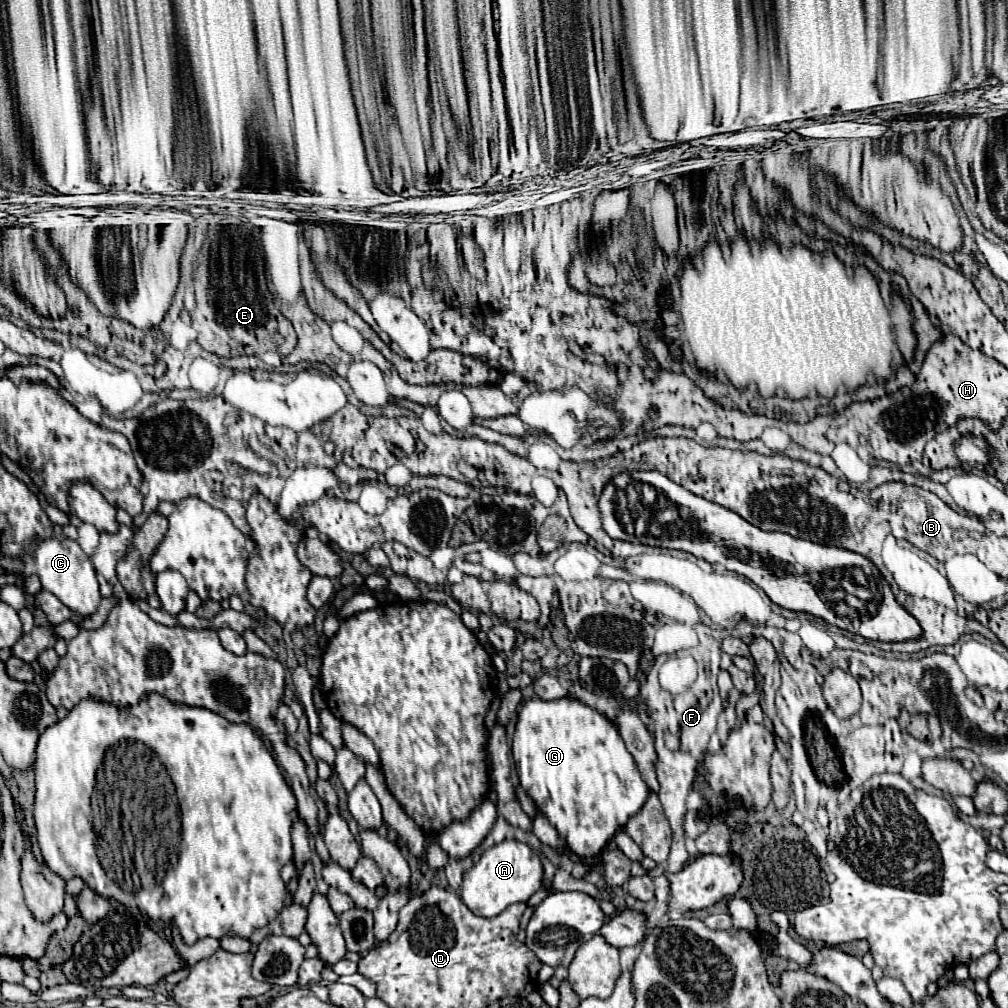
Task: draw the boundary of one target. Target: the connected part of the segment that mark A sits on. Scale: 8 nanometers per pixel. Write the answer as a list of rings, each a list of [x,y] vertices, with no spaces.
[[[504,840],[492,848],[488,848],[478,864],[464,874],[460,896],[464,904],[476,916],[498,916],[506,906],[514,902],[526,902],[534,892],[542,888],[542,860],[536,850],[518,840]]]

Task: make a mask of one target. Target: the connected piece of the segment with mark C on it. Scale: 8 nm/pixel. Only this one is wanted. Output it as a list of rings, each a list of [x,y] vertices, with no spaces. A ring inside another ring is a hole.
[[[42,540],[34,552],[34,568],[42,582],[42,588],[52,592],[64,606],[74,610],[74,614],[90,616],[96,612],[102,596],[98,592],[98,580],[96,570],[90,562],[90,558],[84,554],[84,550],[74,540]]]

